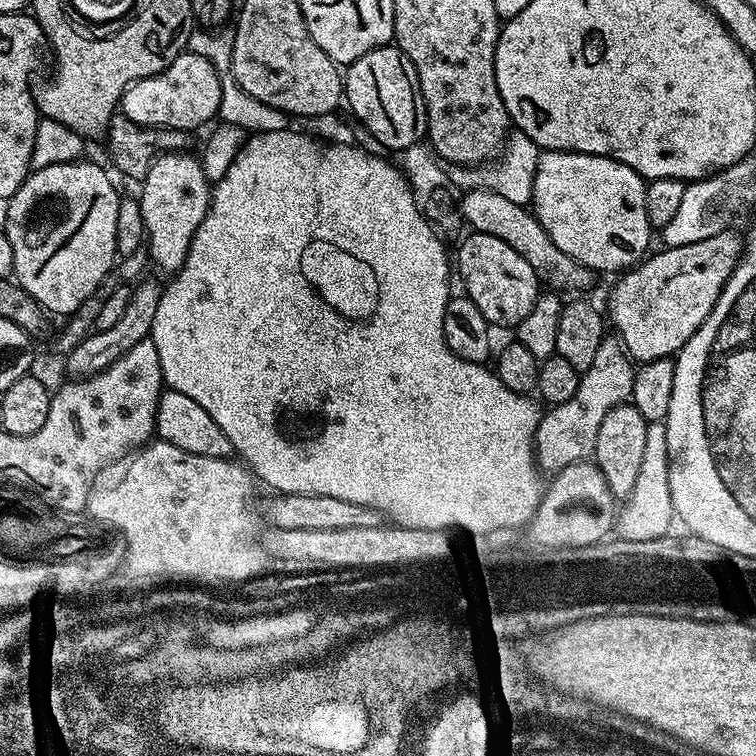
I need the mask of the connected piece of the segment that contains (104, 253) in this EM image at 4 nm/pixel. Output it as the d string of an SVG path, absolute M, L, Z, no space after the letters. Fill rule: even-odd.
M88 158L38 168L29 172L20 189L6 201L8 213L4 216L2 231L10 238L14 250L15 283L25 288L45 313L57 312L61 318L68 318L98 289L102 278L118 260L116 231L122 196L116 193L116 184L105 168L91 164Z

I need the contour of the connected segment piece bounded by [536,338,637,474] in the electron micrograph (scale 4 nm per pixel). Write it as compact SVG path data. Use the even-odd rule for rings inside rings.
M605 338L594 354L594 362L590 362L590 370L581 372L574 398L551 405L540 417L536 431L536 462L545 473L558 473L566 466L588 460L595 453L598 430L606 414L631 397L636 370L637 365L619 339Z

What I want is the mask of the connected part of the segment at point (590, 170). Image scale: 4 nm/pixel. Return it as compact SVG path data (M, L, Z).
M541 151L538 170L534 174L531 211L535 212L538 222L554 238L558 250L570 254L582 266L591 268L593 273L623 273L636 267L649 255L648 243L652 240L654 229L646 212L646 181L630 166L610 159L609 156L595 156L585 152Z

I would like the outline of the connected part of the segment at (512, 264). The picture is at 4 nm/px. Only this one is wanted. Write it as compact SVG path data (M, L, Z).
M472 232L460 244L460 249L454 252L454 264L460 267L460 272L464 275L463 291L482 310L482 318L486 318L489 325L500 328L515 329L517 324L530 314L534 302L542 295L542 285L538 277L534 274L534 269L526 263L526 258L518 254L518 250L506 246L502 238L494 238L494 234L482 234L481 232Z

